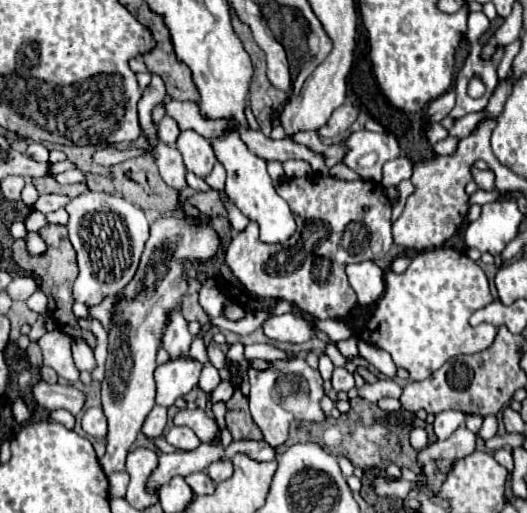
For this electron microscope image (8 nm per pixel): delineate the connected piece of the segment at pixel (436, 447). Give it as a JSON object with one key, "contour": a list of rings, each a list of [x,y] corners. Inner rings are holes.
{"contour":[[[464,425],[458,427],[446,441],[436,441],[434,445],[422,449],[418,453],[418,461],[424,467],[424,475],[430,483],[430,489],[438,493],[444,485],[450,469],[462,457],[468,457],[476,451],[476,435],[468,431]]]}

